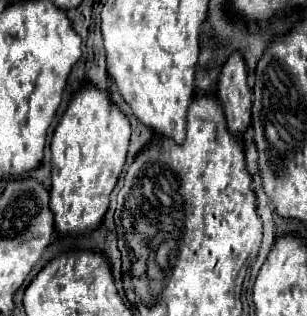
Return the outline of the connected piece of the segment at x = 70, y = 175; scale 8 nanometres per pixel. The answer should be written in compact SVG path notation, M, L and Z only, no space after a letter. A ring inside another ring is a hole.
M87 84L73 94L51 140L49 206L55 214L55 228L59 232L81 234L101 224L109 208L109 194L125 164L129 136L131 124L107 92L95 84Z

